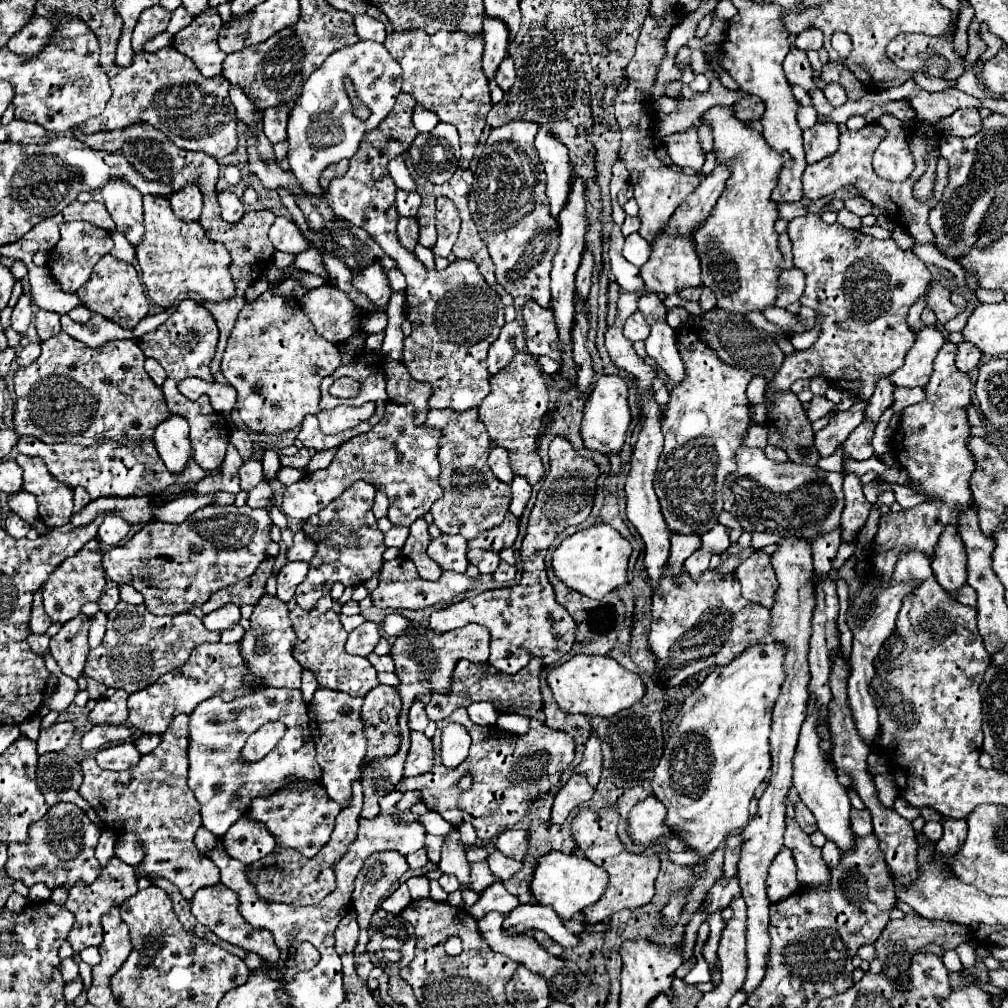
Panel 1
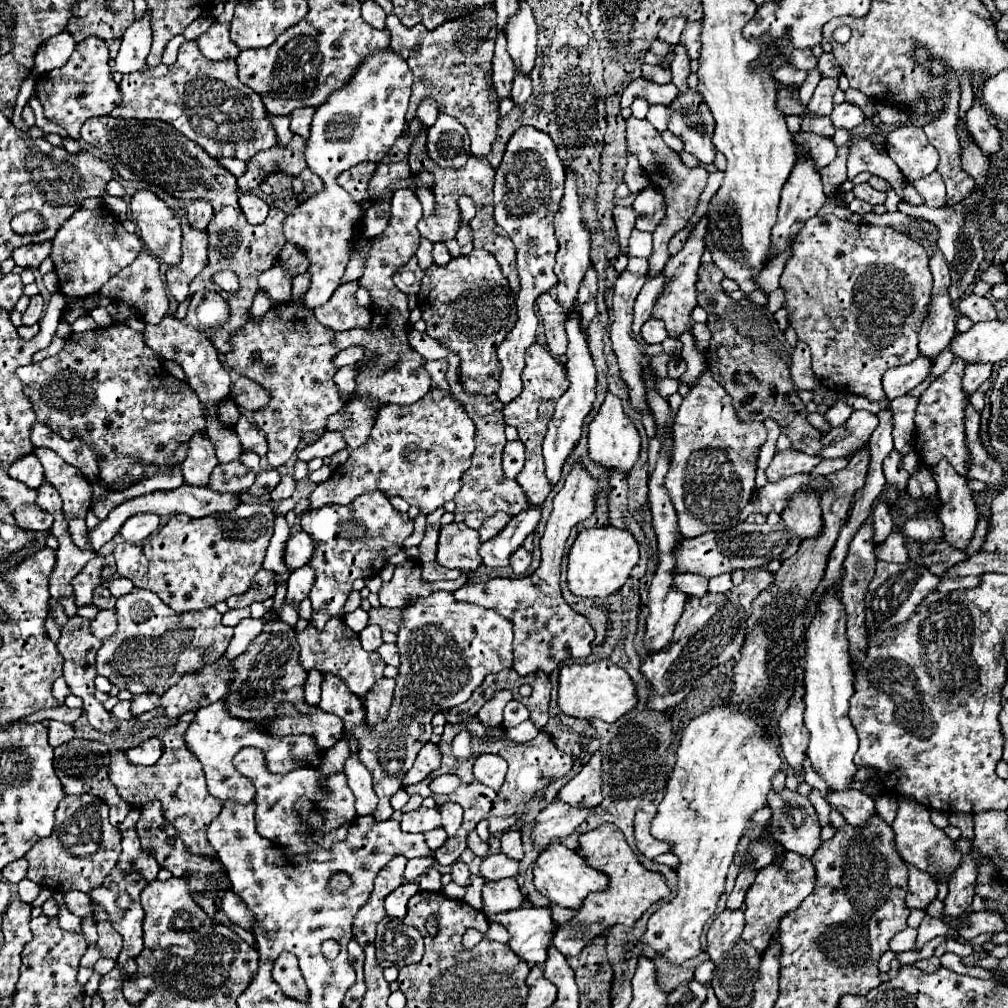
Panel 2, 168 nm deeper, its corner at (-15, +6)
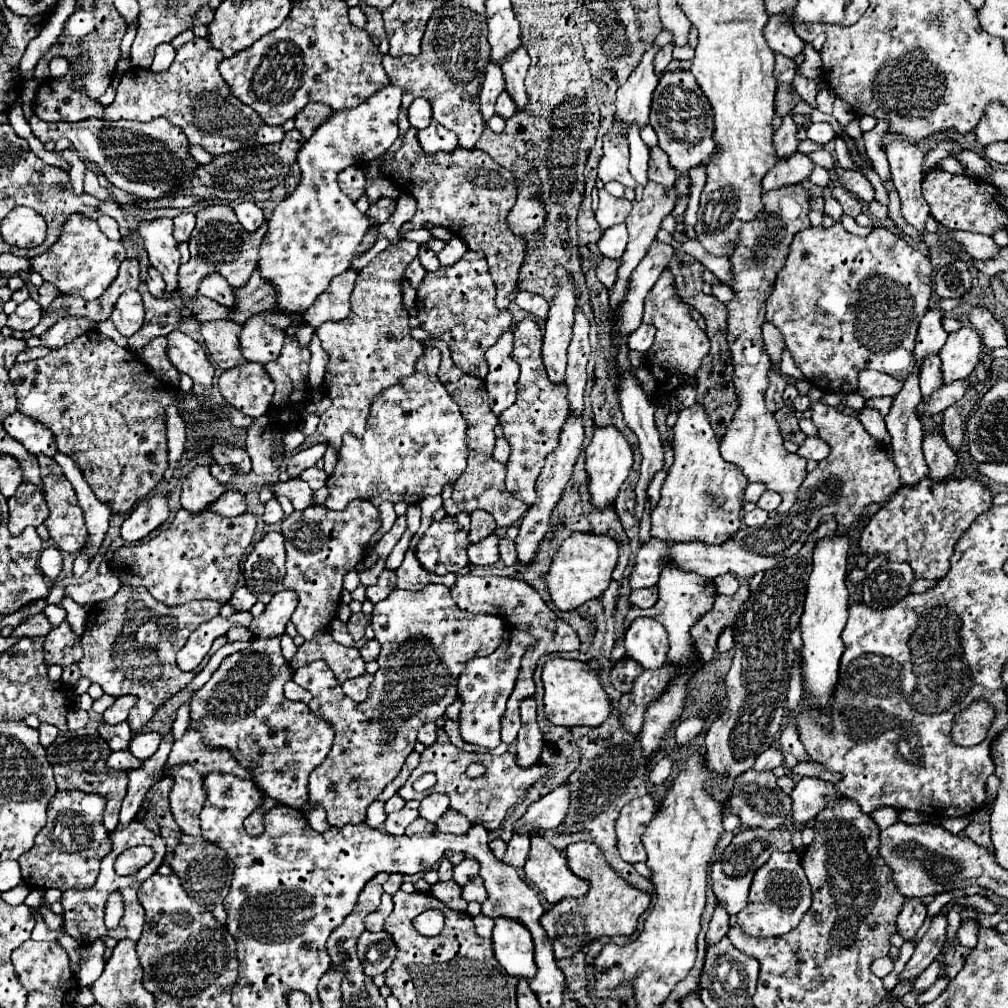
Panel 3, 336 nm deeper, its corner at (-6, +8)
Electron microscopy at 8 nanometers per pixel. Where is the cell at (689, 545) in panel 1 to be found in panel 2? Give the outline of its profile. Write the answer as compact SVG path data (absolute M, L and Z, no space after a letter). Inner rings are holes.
M681 574L681 576L675 576L671 586L675 586L675 590L685 592L687 596L697 596L697 598L699 598L699 596L707 594L707 580L695 576L695 574Z

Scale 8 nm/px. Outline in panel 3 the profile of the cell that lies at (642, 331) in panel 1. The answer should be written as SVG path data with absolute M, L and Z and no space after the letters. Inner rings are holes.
M640 324L628 338L628 346L632 350L640 350L640 352L646 352L652 342L654 342L654 326L648 326L648 324Z

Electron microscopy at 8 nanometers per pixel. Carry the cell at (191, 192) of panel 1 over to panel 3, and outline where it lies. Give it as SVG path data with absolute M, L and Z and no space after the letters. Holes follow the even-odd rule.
M182 212L180 216L174 218L174 238L178 242L186 242L190 238L190 232L194 230L196 216L192 212Z

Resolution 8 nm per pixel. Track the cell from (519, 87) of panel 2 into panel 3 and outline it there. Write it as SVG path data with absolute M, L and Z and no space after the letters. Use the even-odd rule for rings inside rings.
M502 92L498 96L498 102L496 102L496 114L502 116L502 118L510 118L510 116L514 116L514 112L516 112L514 100L510 100L508 92Z

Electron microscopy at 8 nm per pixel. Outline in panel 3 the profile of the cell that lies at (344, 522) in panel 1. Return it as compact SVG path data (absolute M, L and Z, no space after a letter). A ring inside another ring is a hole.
M352 500L340 512L330 510L324 504L316 504L316 506L308 506L300 512L294 510L290 516L286 516L282 520L282 534L286 538L284 588L296 590L296 594L298 594L298 606L292 614L292 622L294 622L300 636L310 640L310 636L314 636L314 632L324 630L336 618L336 610L340 606L340 594L342 594L342 578L346 576L346 572L356 570L356 566L364 560L364 556L370 550L370 540L376 536L380 524L382 524L380 522L380 510L366 500Z

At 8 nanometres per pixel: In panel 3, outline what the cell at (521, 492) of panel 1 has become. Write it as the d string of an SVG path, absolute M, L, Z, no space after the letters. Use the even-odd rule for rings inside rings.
M490 534L484 540L480 540L478 544L470 544L468 546L468 558L474 566L490 566L496 564L500 560L498 556L498 534Z

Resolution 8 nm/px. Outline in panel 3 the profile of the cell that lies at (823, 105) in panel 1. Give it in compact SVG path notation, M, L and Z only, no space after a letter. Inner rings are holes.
M788 115L783 118L782 126L774 134L774 146L776 146L778 160L796 152L796 146L798 146L796 134L798 134L798 126L796 126L792 116Z

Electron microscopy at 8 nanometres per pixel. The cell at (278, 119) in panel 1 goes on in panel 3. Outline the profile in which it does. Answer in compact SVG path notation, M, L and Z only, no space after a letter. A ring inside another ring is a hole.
M306 104L306 108L302 108L302 112L298 112L298 116L294 116L296 122L296 130L302 132L304 138L310 138L314 134L314 130L326 120L326 116L330 116L332 110L326 104Z

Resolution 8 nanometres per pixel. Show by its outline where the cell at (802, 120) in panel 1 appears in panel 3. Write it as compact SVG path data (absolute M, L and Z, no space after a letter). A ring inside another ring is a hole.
M806 44L804 48L804 62L798 66L798 74L800 76L806 76L806 78L818 78L822 72L820 72L820 54L810 46Z

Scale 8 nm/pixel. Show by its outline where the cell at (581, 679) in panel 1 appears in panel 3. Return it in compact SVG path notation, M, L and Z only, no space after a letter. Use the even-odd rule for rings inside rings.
M550 658L542 670L544 682L544 714L556 726L598 726L612 714L612 702L604 688L600 686L598 674L590 668L588 662Z

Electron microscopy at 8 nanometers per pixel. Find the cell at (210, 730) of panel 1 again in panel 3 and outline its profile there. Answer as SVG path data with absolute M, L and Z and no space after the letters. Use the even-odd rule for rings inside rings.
M192 724L180 740L174 740L174 748L168 756L168 766L180 766L186 762L192 764L200 776L206 776L206 772L226 772L238 776L240 780L250 780L250 776L254 776L250 768L242 768L224 748L206 746L202 742L202 732L198 732Z

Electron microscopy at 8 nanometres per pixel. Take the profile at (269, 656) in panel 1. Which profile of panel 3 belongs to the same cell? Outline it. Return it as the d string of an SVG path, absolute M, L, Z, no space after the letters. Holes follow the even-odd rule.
M274 636L270 640L252 640L248 648L226 656L222 660L220 668L212 674L212 678L192 694L192 708L190 708L190 720L200 728L204 742L208 746L222 746L232 752L232 756L244 766L254 770L254 782L260 790L266 792L266 796L280 800L286 806L298 808L304 812L308 824L316 832L326 832L330 824L326 822L326 812L318 810L306 810L306 784L308 774L322 764L326 754L330 752L330 746L334 742L334 728L328 720L322 720L310 712L310 708L304 702L294 702L284 696L284 684L292 680L292 670L282 656L280 650L280 638Z

